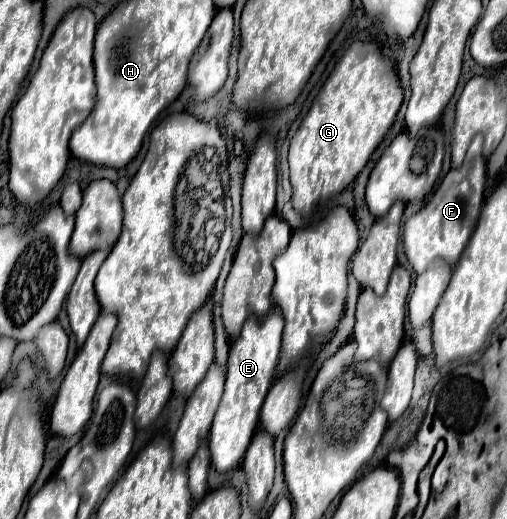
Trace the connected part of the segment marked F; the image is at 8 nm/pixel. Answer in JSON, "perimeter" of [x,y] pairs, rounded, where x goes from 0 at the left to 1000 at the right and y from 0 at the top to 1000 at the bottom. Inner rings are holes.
{"perimeter":[[[951,262],[935,266],[935,274],[919,297],[919,312],[907,324],[888,328],[876,339],[864,366],[848,382],[848,389],[828,408],[821,408],[817,416],[809,416],[797,428],[793,470],[797,470],[797,486],[805,493],[805,505],[813,509],[821,528],[836,524],[864,497],[880,501],[888,513],[895,513],[903,505],[911,482],[919,478],[919,470],[939,439],[947,401],[955,389],[959,308],[947,297],[947,289],[951,289]]]}

